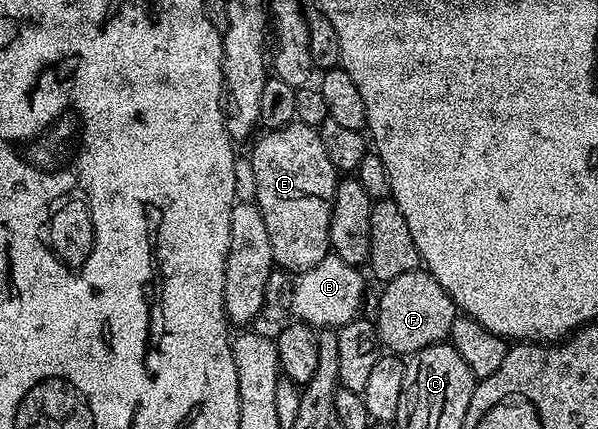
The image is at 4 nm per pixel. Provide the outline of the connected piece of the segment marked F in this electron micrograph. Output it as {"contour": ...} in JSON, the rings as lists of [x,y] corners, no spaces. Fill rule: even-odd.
{"contour":[[[415,270],[400,274],[400,278],[385,281],[383,288],[386,289],[378,296],[376,323],[378,336],[391,353],[409,358],[428,346],[443,343],[449,337],[456,305],[432,273]]]}

